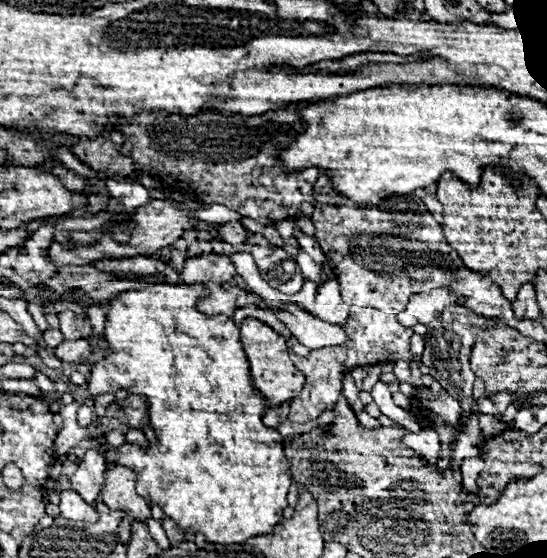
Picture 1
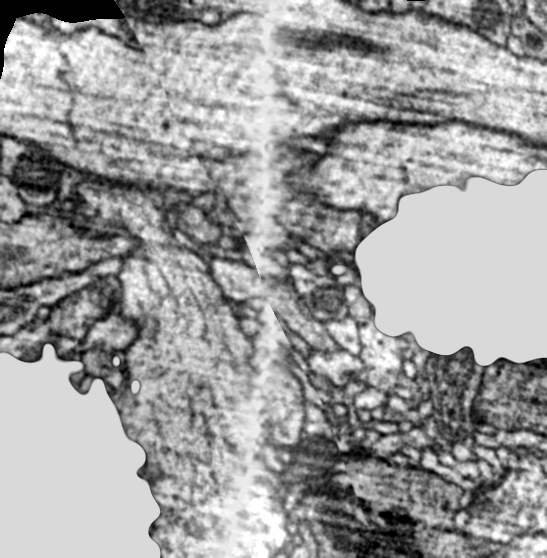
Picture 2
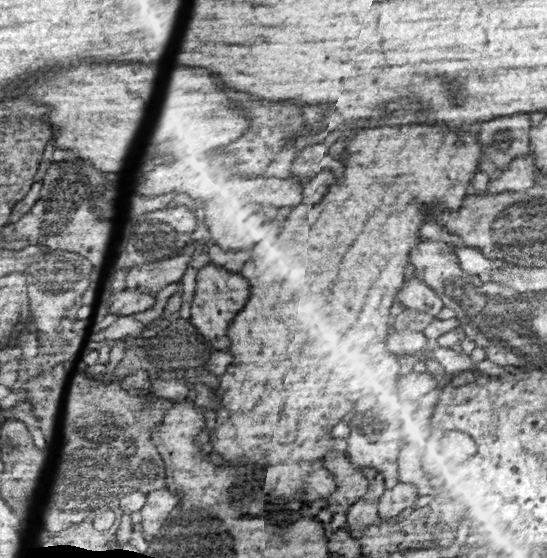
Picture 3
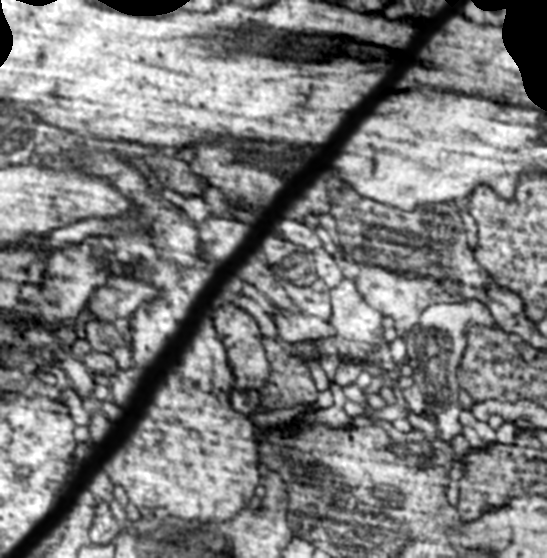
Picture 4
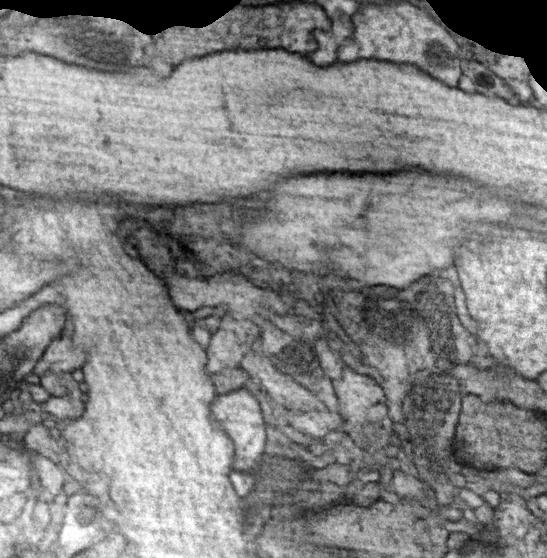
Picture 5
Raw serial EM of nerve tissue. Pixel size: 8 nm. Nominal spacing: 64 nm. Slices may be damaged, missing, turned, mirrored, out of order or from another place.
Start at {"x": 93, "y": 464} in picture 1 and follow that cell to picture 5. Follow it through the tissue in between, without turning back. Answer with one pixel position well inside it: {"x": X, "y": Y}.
{"x": 82, "y": 529}

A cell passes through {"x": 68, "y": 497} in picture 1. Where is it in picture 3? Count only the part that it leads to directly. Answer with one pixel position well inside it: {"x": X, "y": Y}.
{"x": 391, "y": 504}

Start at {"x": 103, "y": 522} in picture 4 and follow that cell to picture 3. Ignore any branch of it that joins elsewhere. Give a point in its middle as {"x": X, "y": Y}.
{"x": 342, "y": 546}

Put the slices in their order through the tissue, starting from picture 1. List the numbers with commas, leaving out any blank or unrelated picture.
1, 4, 2, 5, 3

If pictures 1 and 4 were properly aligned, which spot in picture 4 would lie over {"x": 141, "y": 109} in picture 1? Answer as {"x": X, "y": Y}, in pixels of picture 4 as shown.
{"x": 209, "y": 122}

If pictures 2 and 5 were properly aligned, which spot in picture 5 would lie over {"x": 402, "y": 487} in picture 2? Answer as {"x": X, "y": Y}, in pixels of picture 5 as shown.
{"x": 387, "y": 535}

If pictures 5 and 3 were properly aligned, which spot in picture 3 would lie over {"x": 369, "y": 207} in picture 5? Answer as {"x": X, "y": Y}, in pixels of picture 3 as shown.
{"x": 138, "y": 94}

